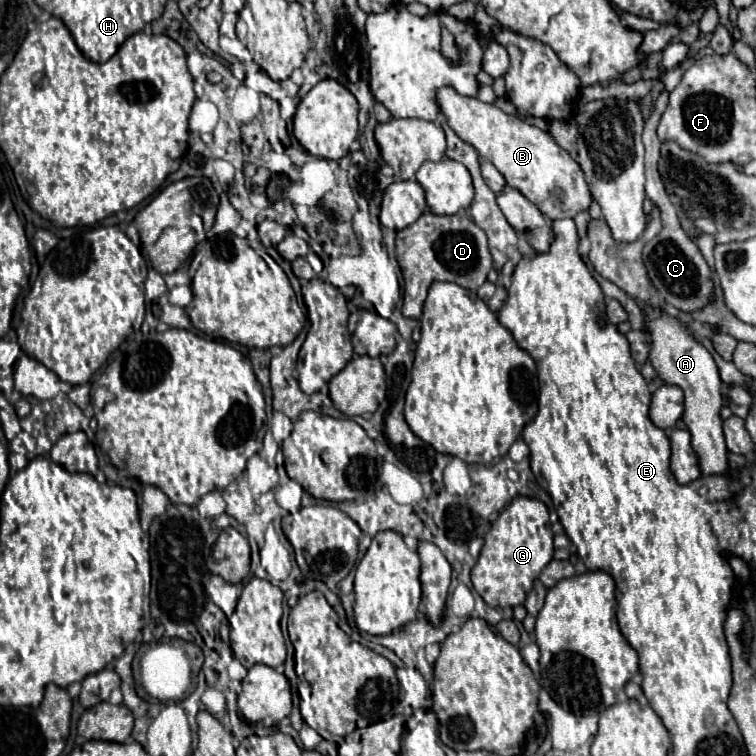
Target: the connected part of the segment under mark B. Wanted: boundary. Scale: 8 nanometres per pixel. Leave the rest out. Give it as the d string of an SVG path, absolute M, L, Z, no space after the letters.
M453 88L439 90L437 102L455 134L469 142L481 158L493 162L507 184L527 194L527 198L535 202L545 218L575 218L579 212L589 210L593 198L583 180L583 172L571 154L551 138L551 134L533 124L527 124L517 116L505 114L495 104L485 104L479 98L461 96Z

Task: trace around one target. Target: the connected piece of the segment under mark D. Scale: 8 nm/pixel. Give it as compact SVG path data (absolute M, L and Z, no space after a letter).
M431 212L423 214L415 224L397 232L397 262L403 272L405 294L403 294L403 316L421 318L423 302L433 280L455 282L471 292L487 280L487 272L493 268L491 254L487 252L485 232L467 216L435 216Z

